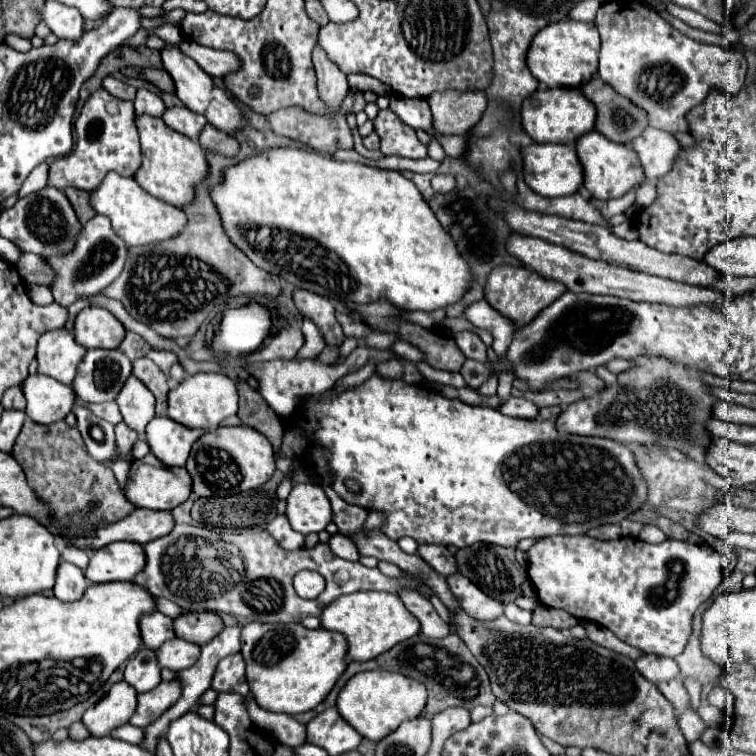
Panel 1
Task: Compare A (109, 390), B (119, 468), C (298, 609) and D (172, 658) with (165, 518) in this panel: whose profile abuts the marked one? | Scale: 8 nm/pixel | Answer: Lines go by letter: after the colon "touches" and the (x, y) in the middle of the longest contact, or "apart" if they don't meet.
A: apart
B: apart
C: touches (161, 536)
D: apart

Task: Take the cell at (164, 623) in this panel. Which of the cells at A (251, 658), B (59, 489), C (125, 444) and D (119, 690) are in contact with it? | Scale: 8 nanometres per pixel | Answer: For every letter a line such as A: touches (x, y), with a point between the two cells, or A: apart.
A: apart
B: apart
C: apart
D: apart

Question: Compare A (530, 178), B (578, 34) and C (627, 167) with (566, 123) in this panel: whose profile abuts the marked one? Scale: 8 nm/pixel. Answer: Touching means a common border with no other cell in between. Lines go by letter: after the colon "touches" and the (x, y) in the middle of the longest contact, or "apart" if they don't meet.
A: touches (554, 143)
B: touches (563, 87)
C: touches (583, 134)

